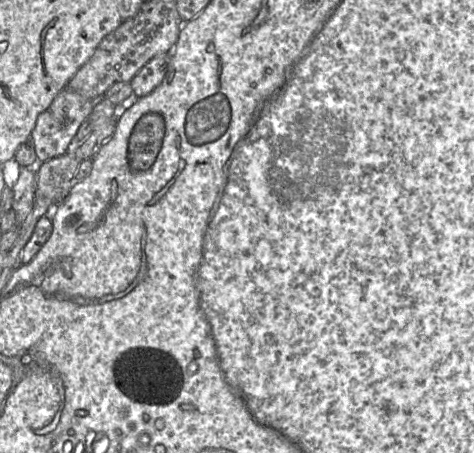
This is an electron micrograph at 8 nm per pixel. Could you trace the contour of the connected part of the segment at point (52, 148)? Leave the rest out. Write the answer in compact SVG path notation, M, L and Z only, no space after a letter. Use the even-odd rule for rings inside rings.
M66 87L57 94L50 106L38 115L30 135L38 163L64 155L74 146L77 130L81 123L90 116L95 102Z

